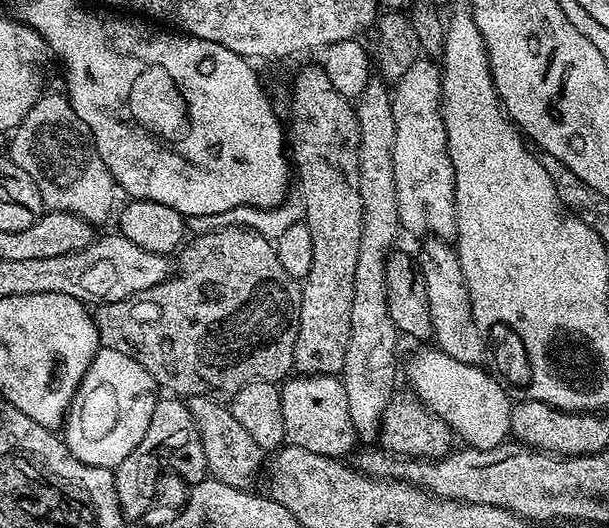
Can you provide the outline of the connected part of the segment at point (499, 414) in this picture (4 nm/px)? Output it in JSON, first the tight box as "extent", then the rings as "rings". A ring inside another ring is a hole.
{"extent":[407,347,513,451],"rings":[[[419,347],[419,350],[412,355],[407,361],[407,381],[411,384],[410,392],[414,396],[419,398],[419,401],[425,406],[429,411],[436,413],[441,419],[445,419],[445,423],[451,428],[452,434],[456,438],[459,437],[463,440],[462,444],[464,446],[470,447],[472,449],[478,449],[480,451],[484,449],[495,449],[497,446],[504,444],[508,440],[509,434],[511,432],[511,406],[513,404],[512,398],[509,396],[504,384],[499,380],[498,376],[486,373],[486,368],[480,367],[478,365],[469,366],[468,363],[459,363],[456,359],[451,359],[449,355],[445,354],[436,347],[430,347],[430,349],[423,349],[427,347]]]}

